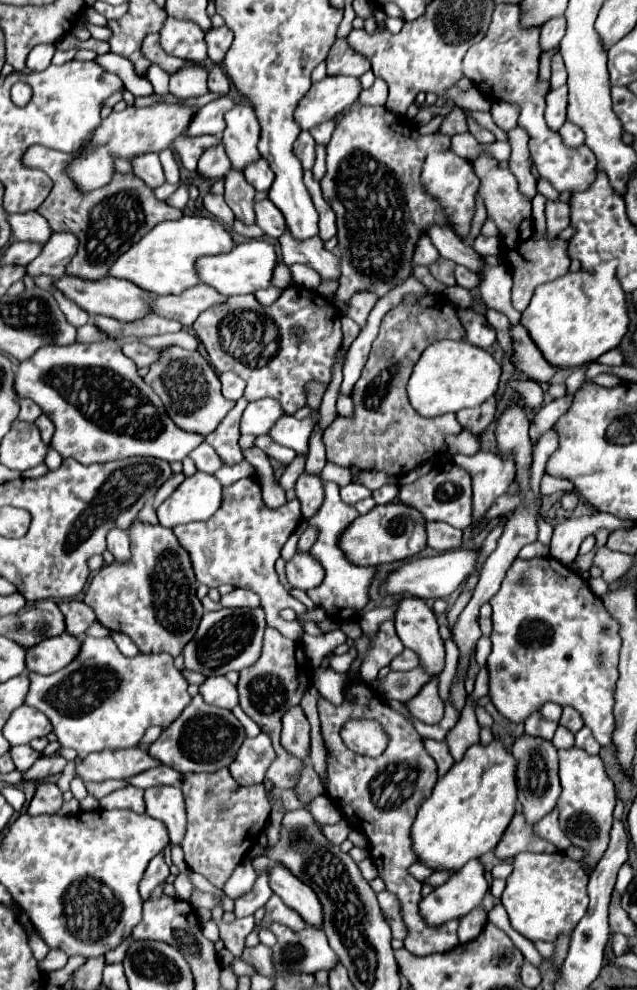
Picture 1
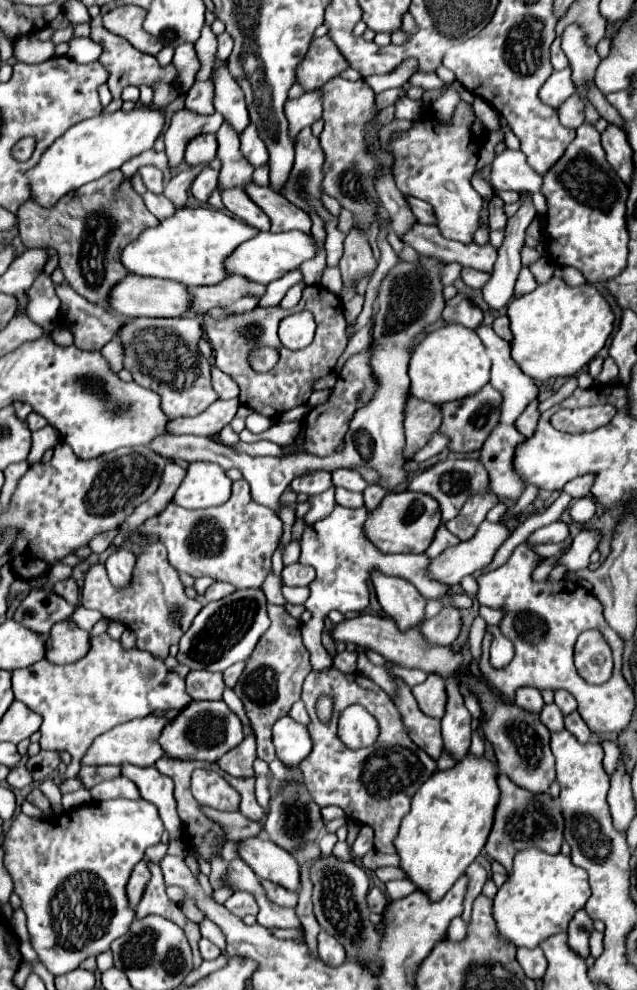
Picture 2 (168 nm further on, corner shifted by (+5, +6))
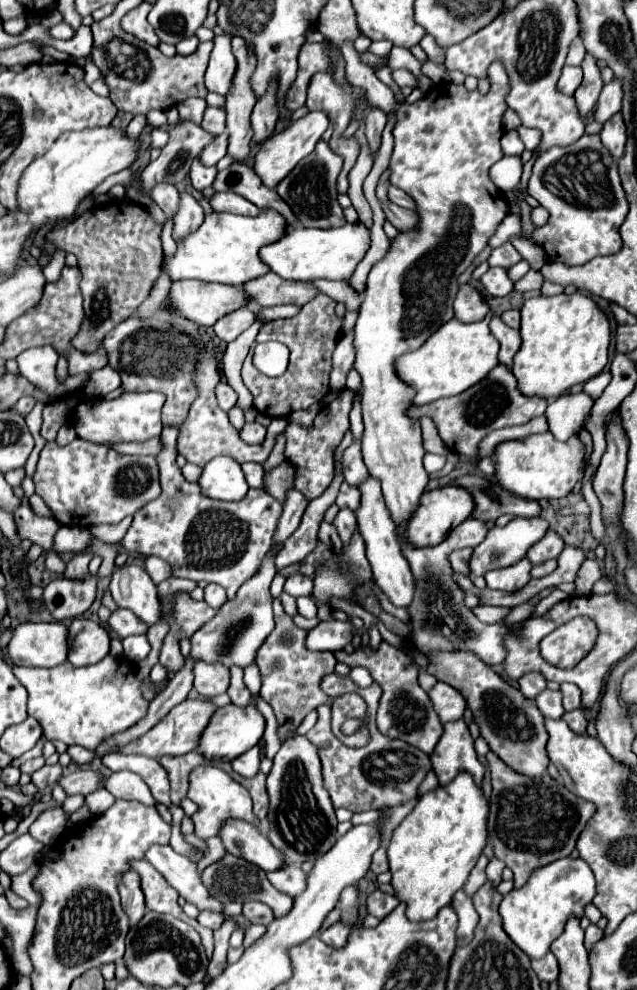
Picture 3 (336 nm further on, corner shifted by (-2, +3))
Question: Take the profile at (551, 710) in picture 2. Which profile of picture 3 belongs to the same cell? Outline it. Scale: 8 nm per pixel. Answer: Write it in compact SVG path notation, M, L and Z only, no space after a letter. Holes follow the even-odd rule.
M545 689L535 697L535 703L537 703L539 711L549 719L561 719L561 715L565 713L565 709L561 705L561 691Z

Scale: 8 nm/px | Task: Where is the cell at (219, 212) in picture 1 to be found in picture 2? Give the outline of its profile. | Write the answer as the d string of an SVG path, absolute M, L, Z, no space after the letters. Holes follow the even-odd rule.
M206 166L200 174L198 174L198 180L194 180L192 184L192 194L196 200L200 202L208 202L210 194L218 188L218 172L212 170L210 166Z

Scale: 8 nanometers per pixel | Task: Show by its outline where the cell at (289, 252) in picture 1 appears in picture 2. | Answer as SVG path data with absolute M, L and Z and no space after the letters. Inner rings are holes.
M246 184L246 194L260 206L264 208L264 212L268 214L270 222L272 222L272 228L270 232L290 232L290 230L300 230L300 232L308 232L310 234L310 228L312 228L312 220L310 216L290 204L284 196L276 194L272 188L262 188L262 186L256 186L256 184Z

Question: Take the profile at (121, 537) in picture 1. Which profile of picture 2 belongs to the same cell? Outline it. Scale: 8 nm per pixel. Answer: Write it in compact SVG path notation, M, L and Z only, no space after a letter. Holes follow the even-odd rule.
M122 546L112 550L112 554L106 560L106 570L108 570L110 582L116 588L122 588L122 586L126 586L130 582L132 570L134 570L134 562L136 562L136 556L130 550L126 550Z

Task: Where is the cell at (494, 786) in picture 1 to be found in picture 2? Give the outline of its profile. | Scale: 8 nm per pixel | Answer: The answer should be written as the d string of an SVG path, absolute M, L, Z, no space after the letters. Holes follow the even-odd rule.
M466 754L454 768L432 774L412 798L412 810L394 840L402 870L430 900L440 900L482 852L498 806L498 766L486 756Z

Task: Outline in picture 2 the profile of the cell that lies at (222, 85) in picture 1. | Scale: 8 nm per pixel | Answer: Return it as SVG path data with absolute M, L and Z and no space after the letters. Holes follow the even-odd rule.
M212 80L196 82L186 94L186 108L194 110L194 112L200 112L200 114L212 114L214 112L212 98L214 98Z

